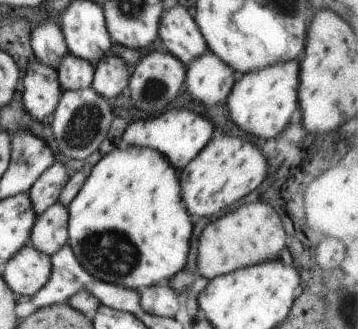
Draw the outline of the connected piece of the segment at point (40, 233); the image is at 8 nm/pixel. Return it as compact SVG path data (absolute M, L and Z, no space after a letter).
M59 202L53 204L37 216L29 244L47 256L53 256L69 241L68 221L68 208Z

